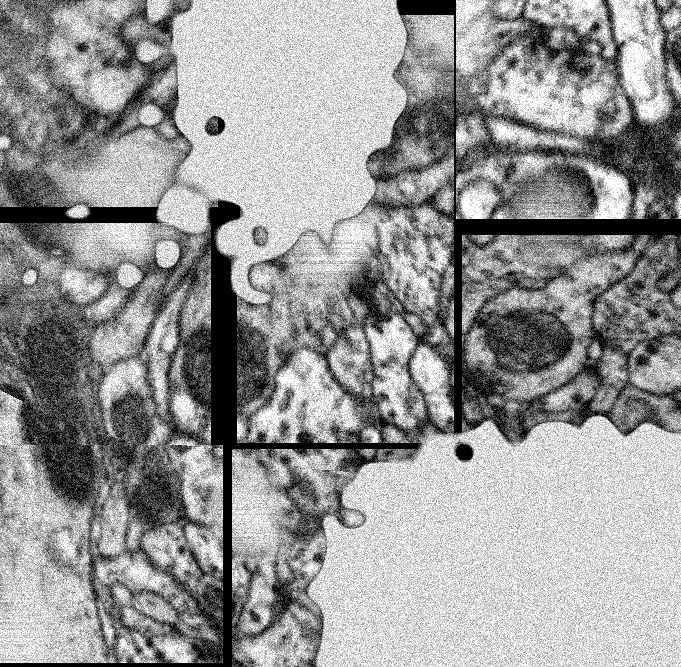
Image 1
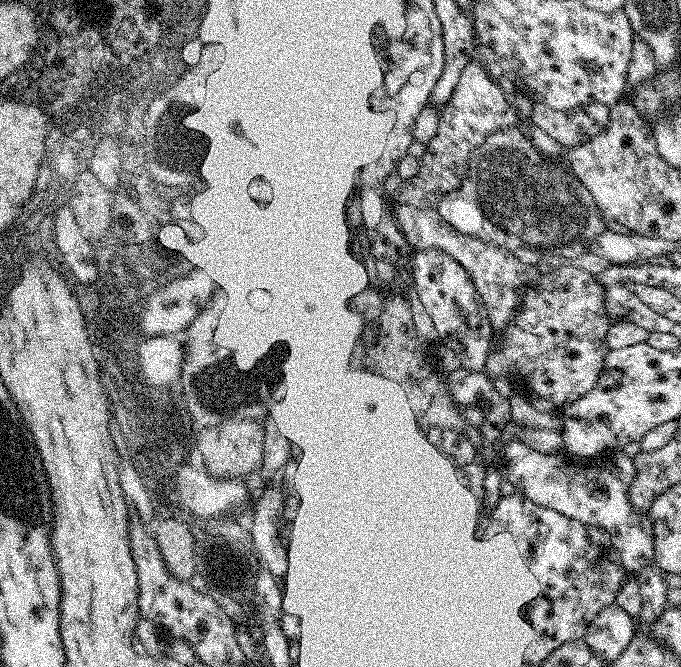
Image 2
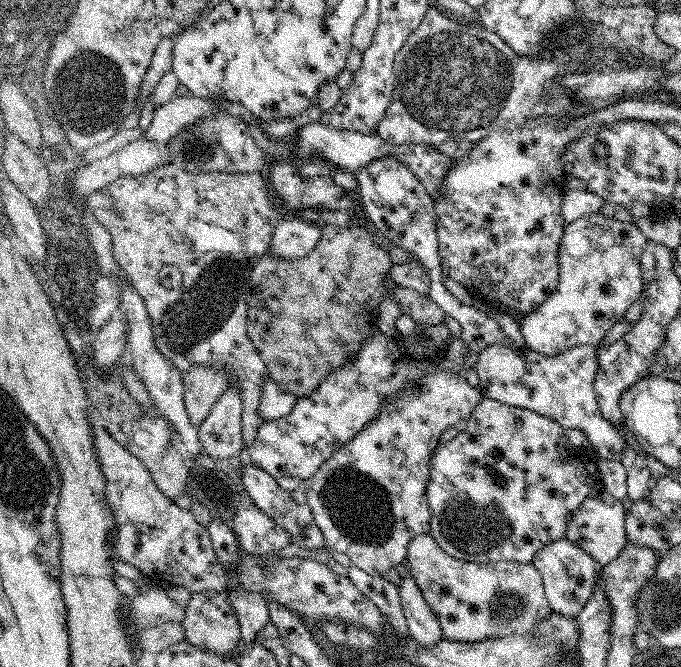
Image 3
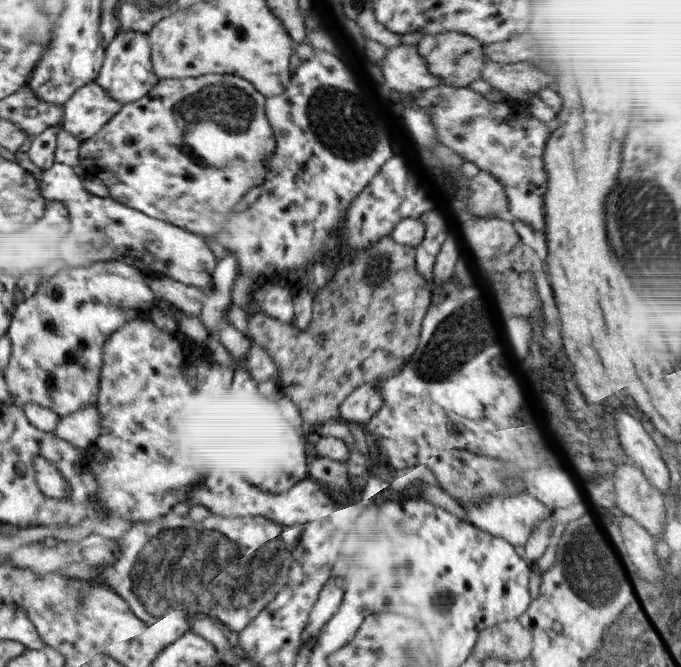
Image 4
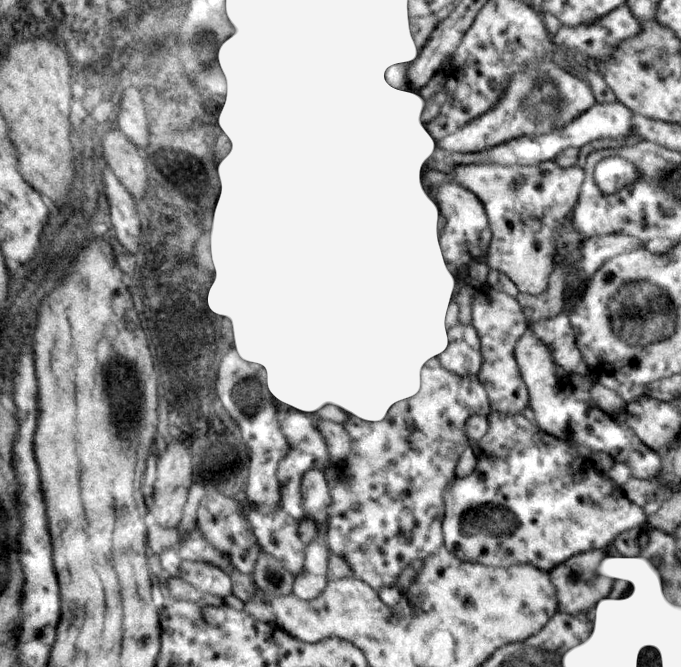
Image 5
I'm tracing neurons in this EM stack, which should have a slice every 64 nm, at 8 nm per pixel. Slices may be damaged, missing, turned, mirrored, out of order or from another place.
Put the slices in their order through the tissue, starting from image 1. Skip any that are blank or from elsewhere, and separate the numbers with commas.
1, 5, 2, 4, 3

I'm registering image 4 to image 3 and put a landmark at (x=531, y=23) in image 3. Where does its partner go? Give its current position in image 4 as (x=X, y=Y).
(x=100, y=631)

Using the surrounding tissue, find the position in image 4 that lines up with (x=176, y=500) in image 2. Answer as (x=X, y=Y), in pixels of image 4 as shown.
(x=492, y=230)

